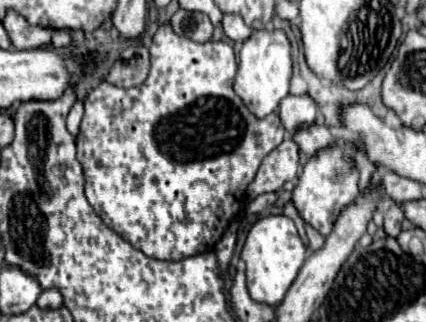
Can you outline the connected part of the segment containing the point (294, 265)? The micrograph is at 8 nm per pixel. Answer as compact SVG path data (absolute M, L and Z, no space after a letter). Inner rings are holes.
M268 215L258 219L244 241L240 251L242 261L246 263L246 277L248 277L248 291L252 299L268 305L282 303L286 291L290 289L292 281L296 279L300 267L306 261L306 245L302 243L298 229L290 217L284 215Z

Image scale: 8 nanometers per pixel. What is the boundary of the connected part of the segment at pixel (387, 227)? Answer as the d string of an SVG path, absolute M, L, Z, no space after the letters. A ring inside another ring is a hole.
M392 205L386 215L384 215L384 231L390 235L390 237L398 237L400 233L400 223L404 219L404 211L400 205Z

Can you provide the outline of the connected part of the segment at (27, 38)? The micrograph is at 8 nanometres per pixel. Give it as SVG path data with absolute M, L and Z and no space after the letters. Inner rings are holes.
M8 11L6 17L2 19L2 25L16 49L38 49L50 45L52 29L34 27L16 11Z

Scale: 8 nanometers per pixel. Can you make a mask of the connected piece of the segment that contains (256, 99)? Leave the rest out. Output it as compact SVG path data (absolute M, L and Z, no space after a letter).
M258 29L244 41L238 55L238 73L234 81L234 89L252 109L256 117L266 117L278 109L278 103L288 95L290 77L292 77L292 57L290 57L290 41L282 29Z

